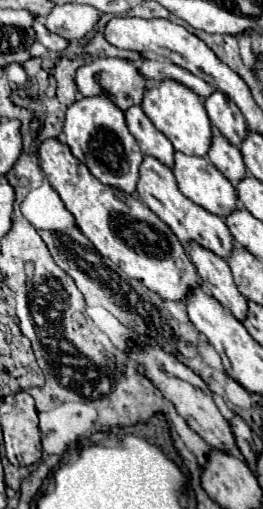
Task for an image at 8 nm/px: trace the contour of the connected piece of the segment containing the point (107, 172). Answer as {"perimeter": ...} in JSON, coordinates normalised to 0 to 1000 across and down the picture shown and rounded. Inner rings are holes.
{"perimeter":[[[395,189],[312,193],[251,220],[243,267],[266,299],[327,322],[357,350],[494,385],[517,381],[525,330],[548,314],[548,303],[532,299],[532,291],[517,291],[517,275],[502,275],[502,263],[487,259],[471,236],[471,220],[456,220],[456,212],[441,212],[418,196],[395,196]]]}

